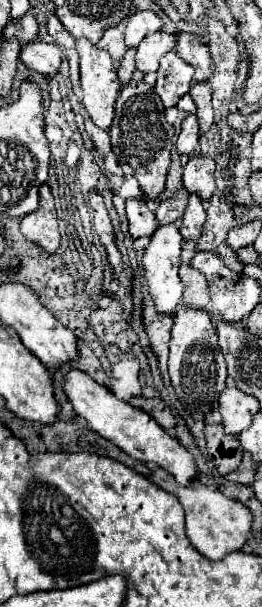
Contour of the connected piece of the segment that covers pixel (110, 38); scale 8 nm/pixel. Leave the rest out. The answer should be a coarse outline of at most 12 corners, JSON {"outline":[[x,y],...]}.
{"outline":[[127,17],[121,25],[105,31],[97,47],[113,57],[115,69],[127,49],[123,31]]}

